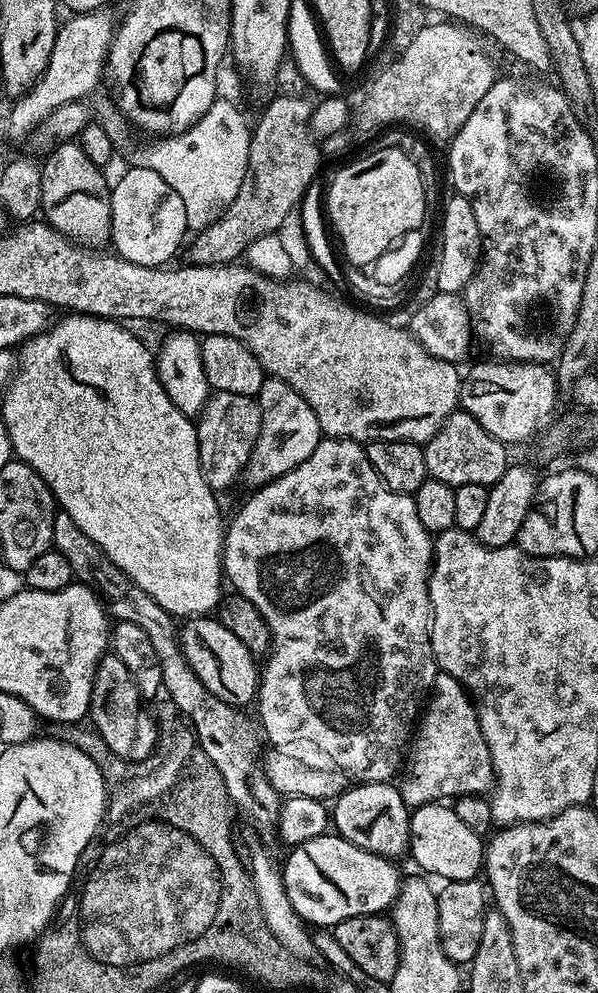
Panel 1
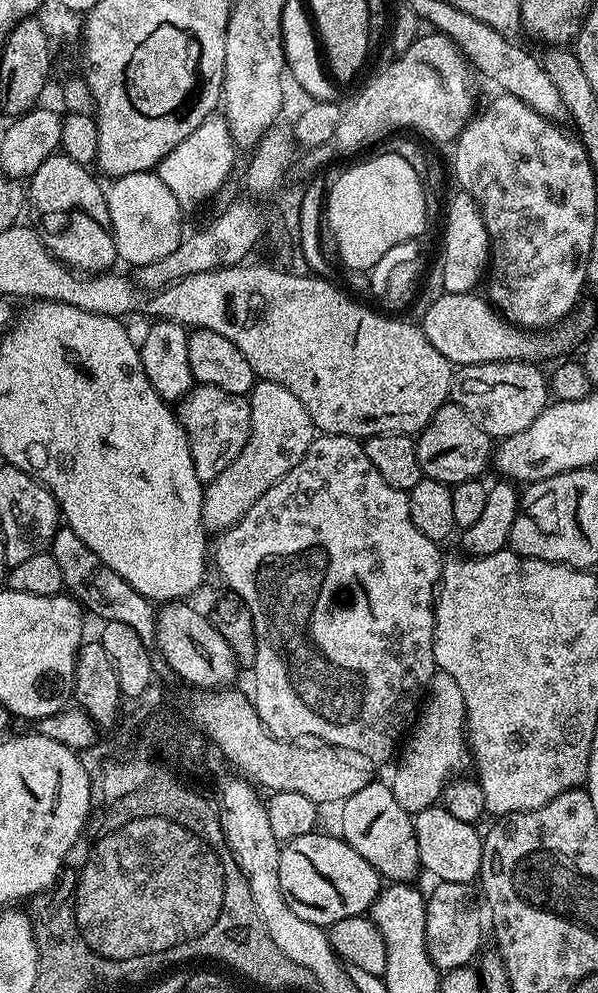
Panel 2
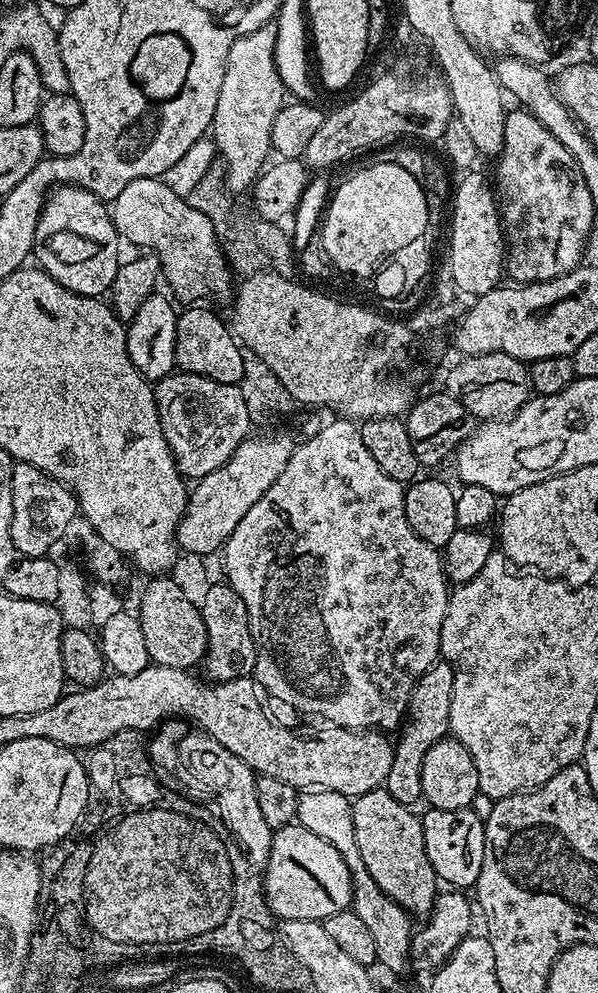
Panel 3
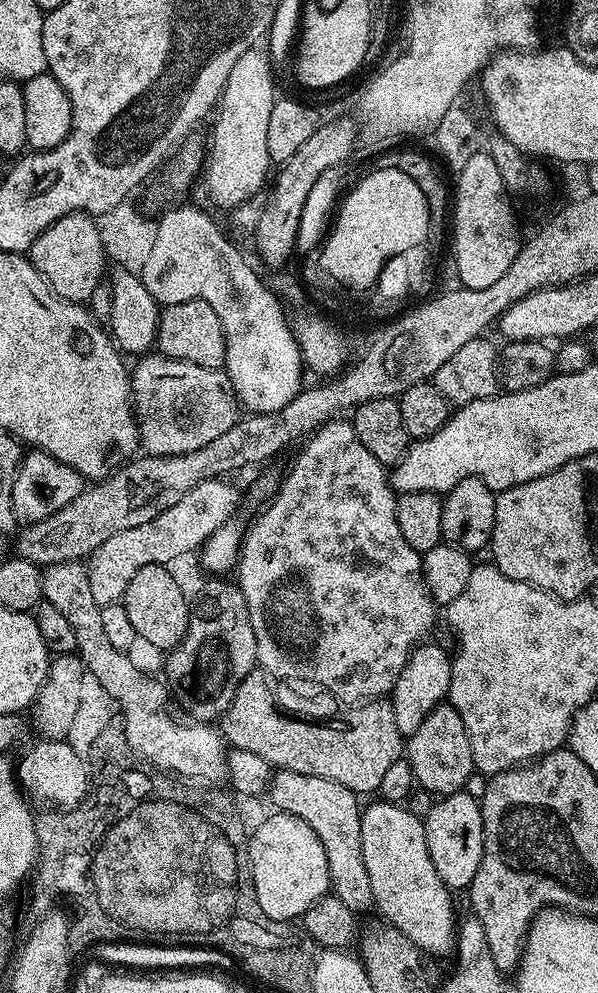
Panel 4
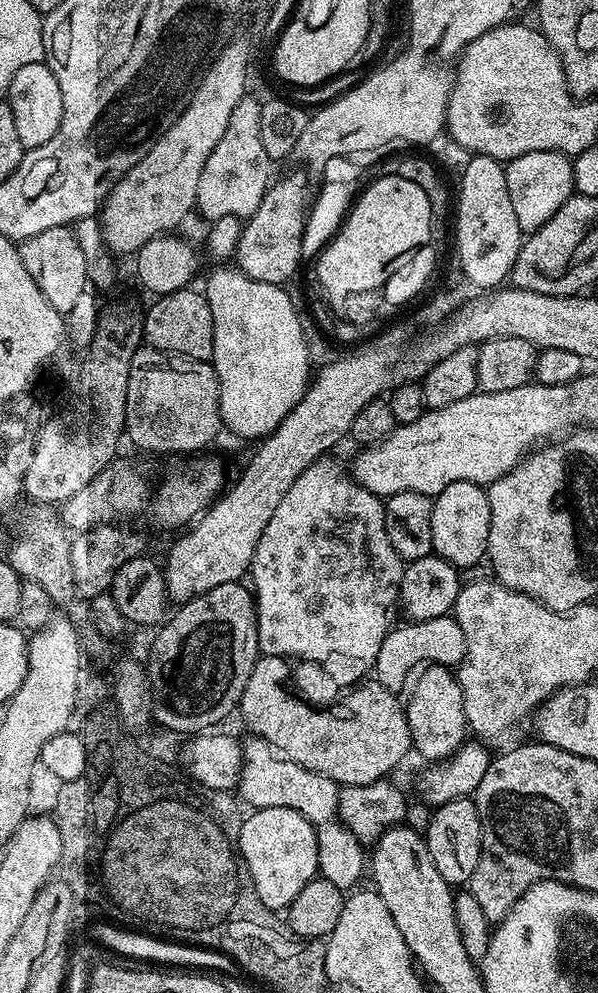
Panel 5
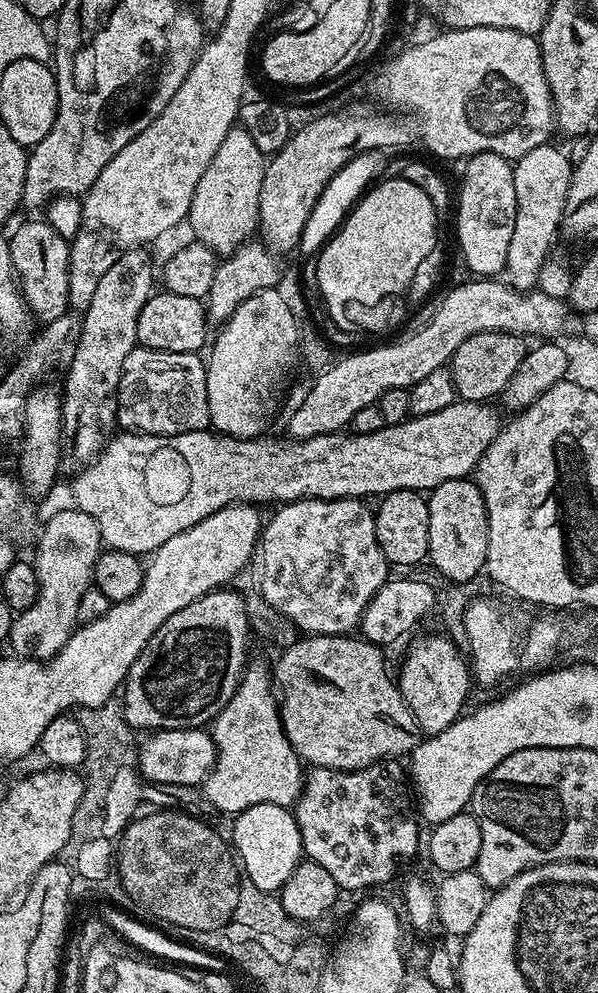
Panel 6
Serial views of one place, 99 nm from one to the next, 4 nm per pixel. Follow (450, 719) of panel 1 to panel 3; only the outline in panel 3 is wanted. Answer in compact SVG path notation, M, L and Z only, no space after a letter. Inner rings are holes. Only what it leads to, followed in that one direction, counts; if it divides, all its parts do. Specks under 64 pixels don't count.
M442 658L430 665L426 674L418 678L418 682L412 691L412 697L408 699L406 719L399 729L400 741L395 741L390 762L390 774L386 781L386 790L398 803L409 806L415 805L415 800L421 799L420 775L422 774L422 758L426 758L426 750L434 746L438 741L449 735L448 723L450 722L450 694L454 674L450 666Z

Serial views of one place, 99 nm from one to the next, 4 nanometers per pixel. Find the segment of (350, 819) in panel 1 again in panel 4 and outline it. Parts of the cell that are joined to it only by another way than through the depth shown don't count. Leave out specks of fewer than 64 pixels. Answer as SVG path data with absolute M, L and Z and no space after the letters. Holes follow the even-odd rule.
M379 802L363 809L362 822L362 862L366 862L366 874L370 874L370 894L375 911L385 916L391 927L397 928L421 953L432 956L453 955L457 946L456 912L452 909L453 893L438 878L434 862L430 862L430 850L426 846L426 830L423 819L416 817L408 807L400 804Z

